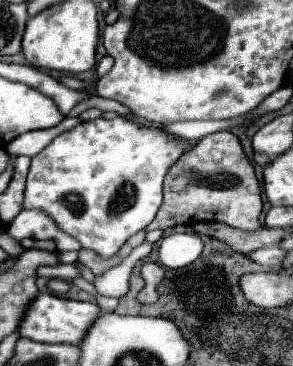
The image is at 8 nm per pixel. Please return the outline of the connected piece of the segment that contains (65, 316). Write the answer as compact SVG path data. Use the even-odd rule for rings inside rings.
M43 292L33 300L33 306L29 306L29 310L19 326L19 332L21 332L21 336L25 336L29 340L37 340L37 342L45 342L45 344L75 344L75 346L79 346L101 312L103 310L93 302L77 302L77 300L59 298L55 294Z

